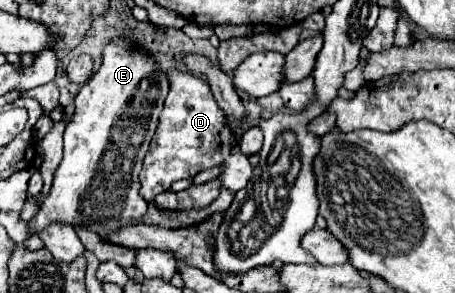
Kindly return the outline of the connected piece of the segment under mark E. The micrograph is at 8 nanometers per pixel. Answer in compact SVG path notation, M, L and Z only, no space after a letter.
M115 37L113 43L107 45L103 51L103 65L99 67L99 71L77 93L75 115L65 127L63 159L53 175L49 195L41 201L37 213L29 221L27 237L39 235L45 227L53 223L83 227L99 235L109 235L125 225L141 223L141 219L147 215L147 201L139 195L139 173L149 149L149 141L157 127L157 117L163 109L163 101L169 91L169 81L165 73L155 67L155 61L149 55L129 53L125 49L127 43L129 39Z

